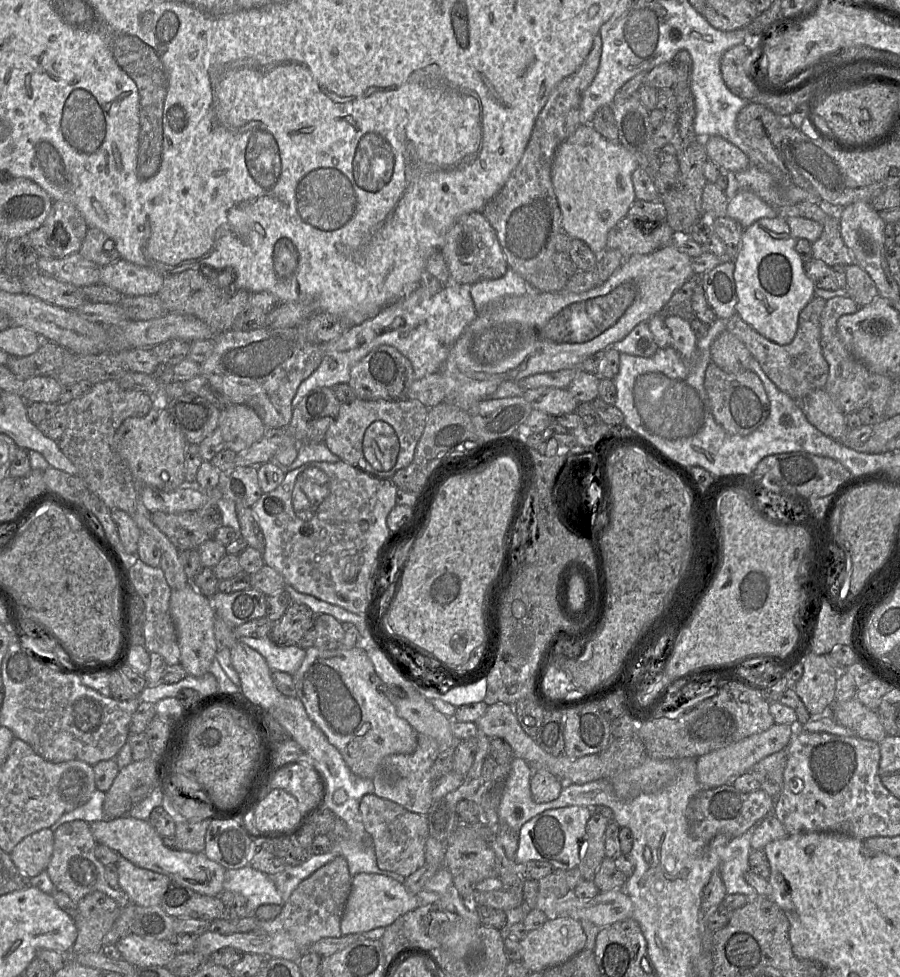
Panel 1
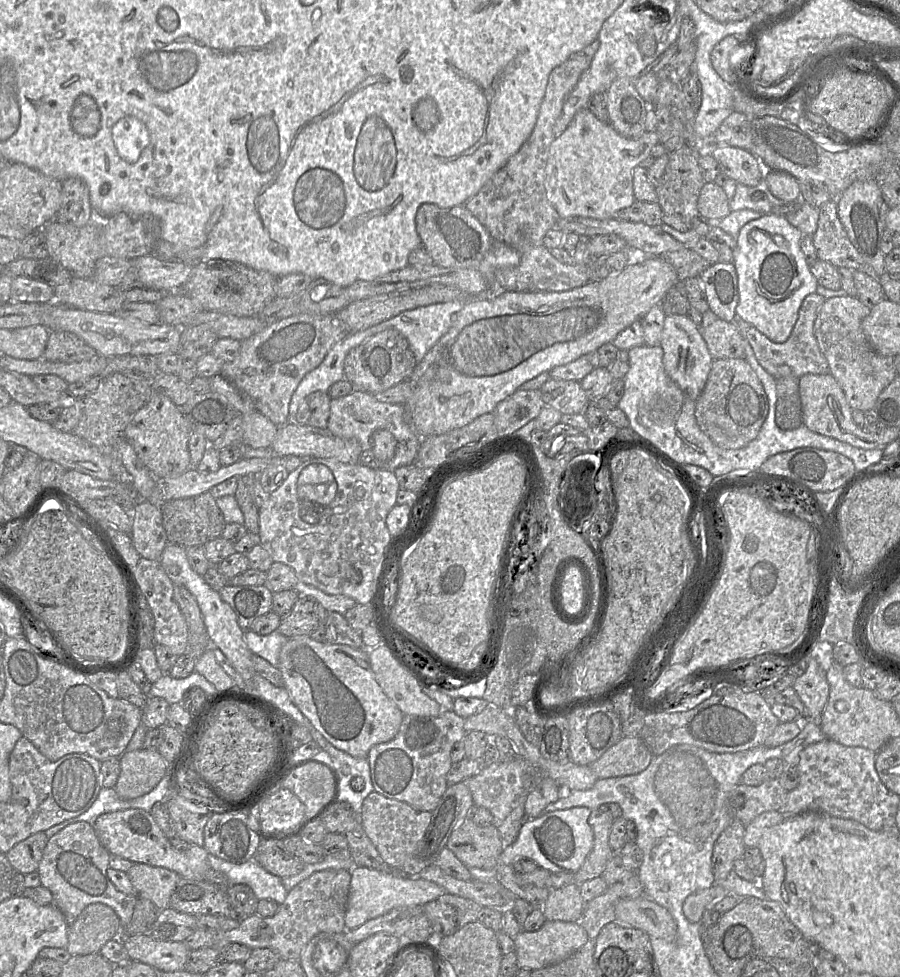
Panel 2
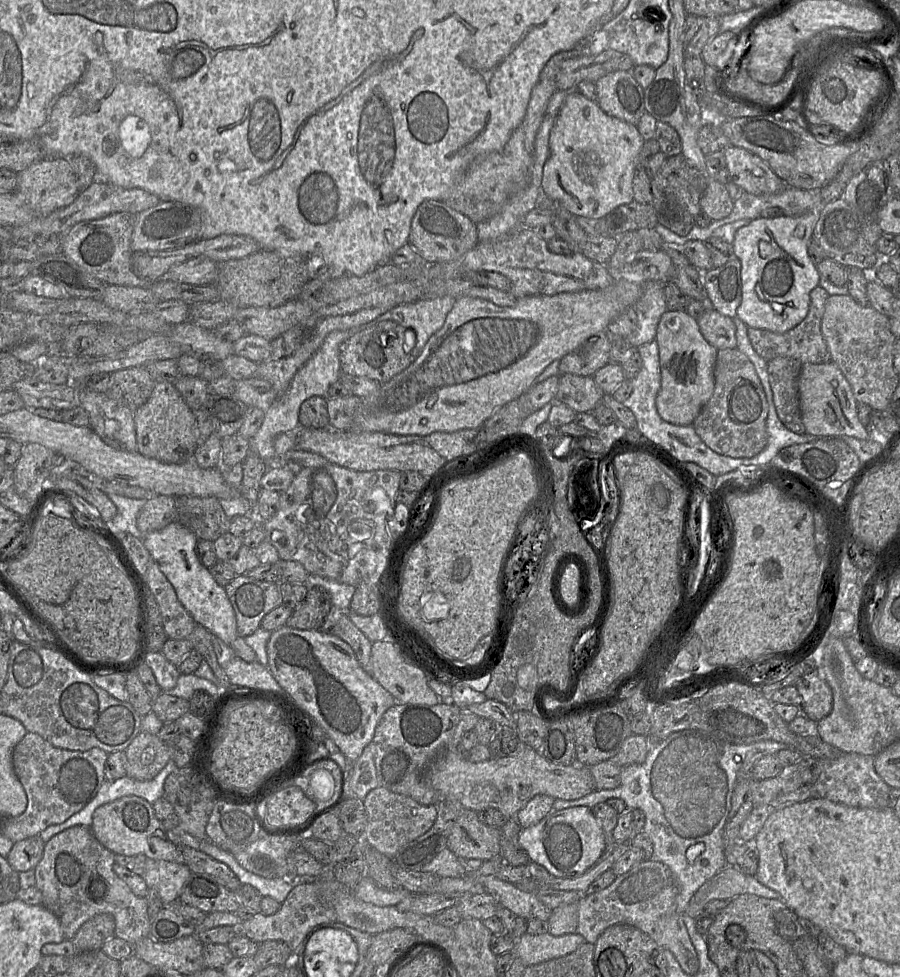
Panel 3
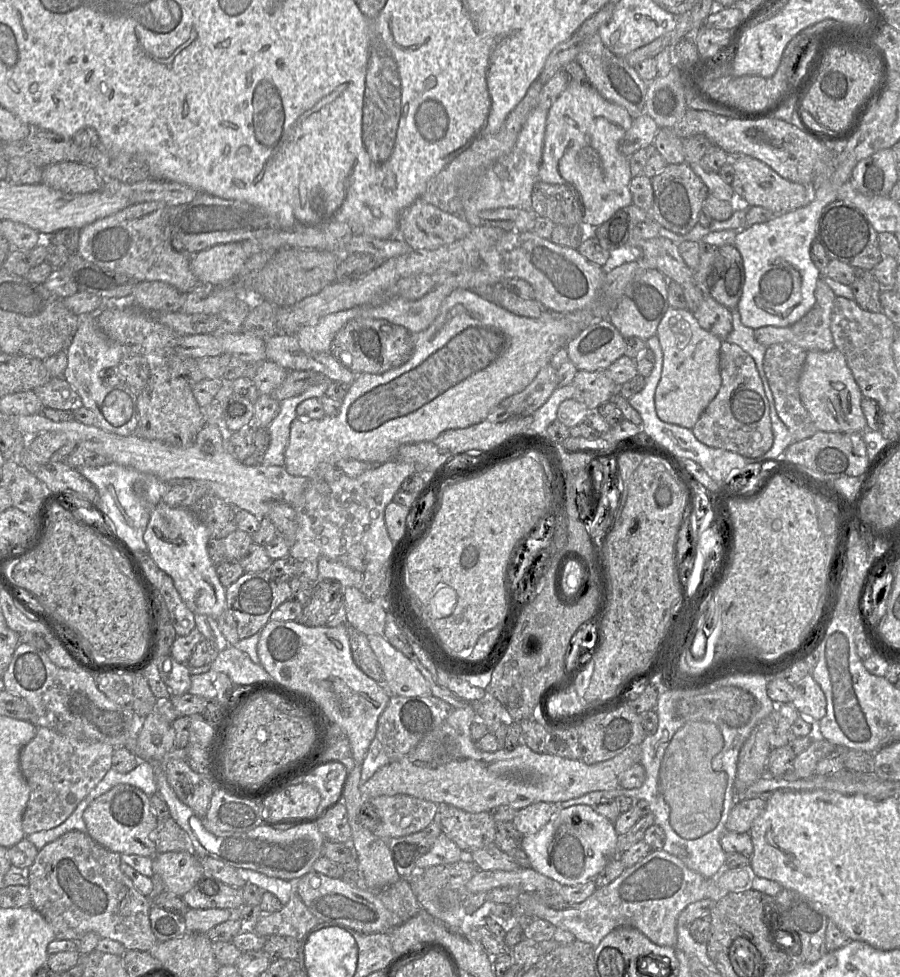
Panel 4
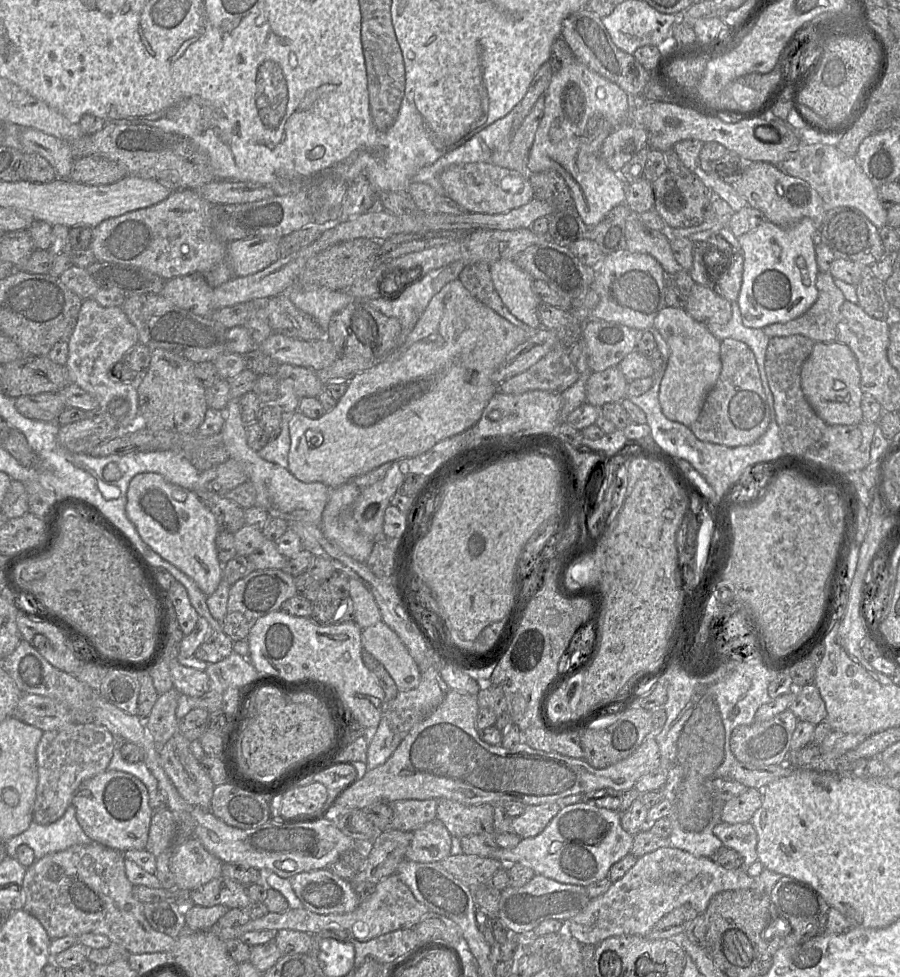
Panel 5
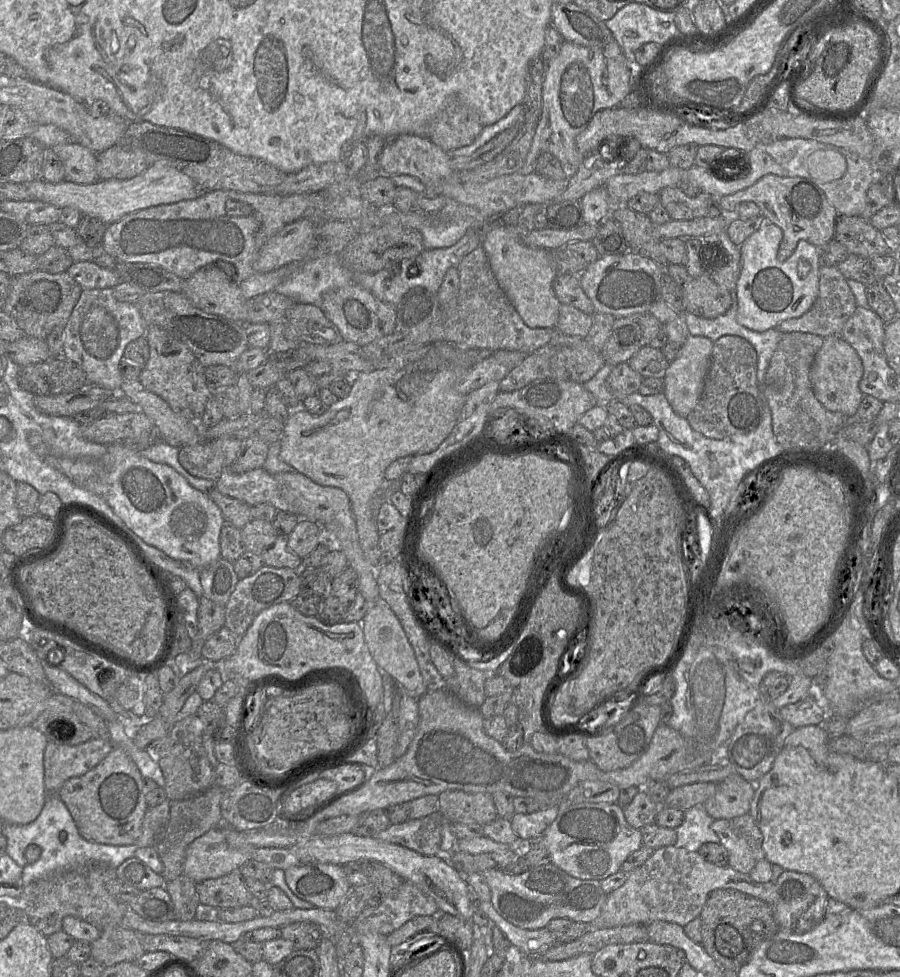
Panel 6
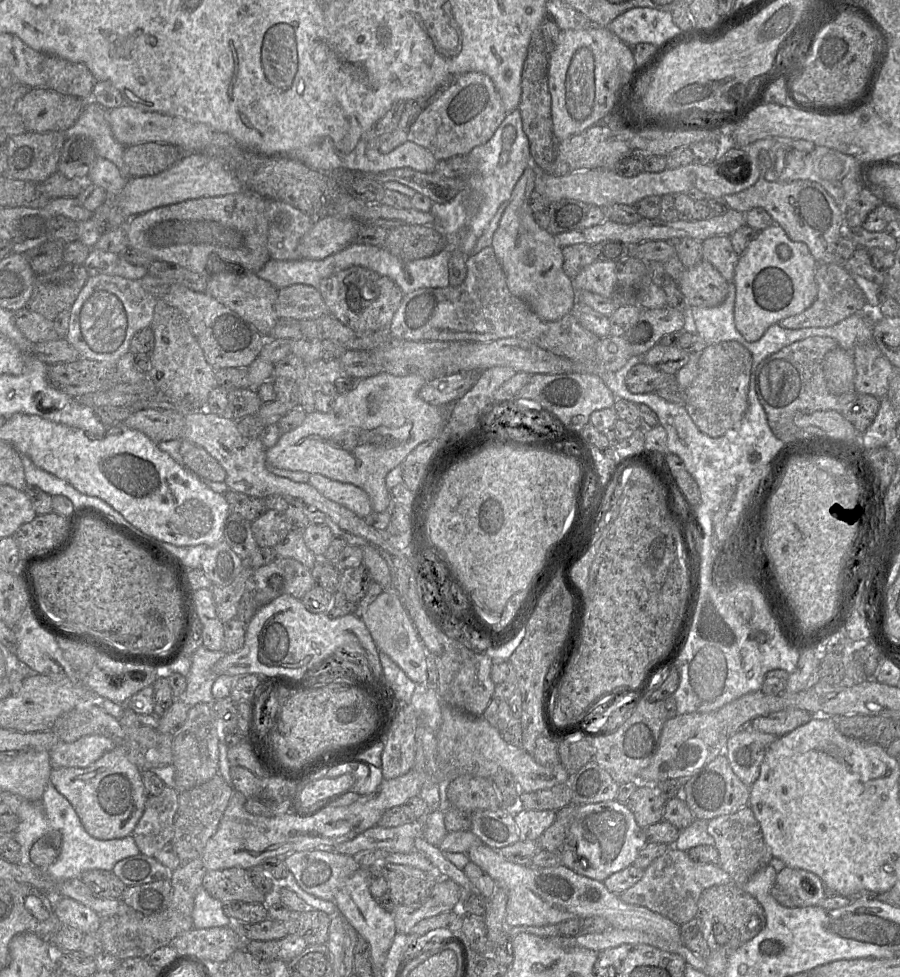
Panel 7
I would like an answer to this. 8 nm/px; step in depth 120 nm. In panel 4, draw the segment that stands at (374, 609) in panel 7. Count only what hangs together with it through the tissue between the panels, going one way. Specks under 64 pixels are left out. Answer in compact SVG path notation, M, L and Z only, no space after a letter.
M384 635L368 636L369 644L384 672L391 695L430 696L430 686L416 665L393 647Z

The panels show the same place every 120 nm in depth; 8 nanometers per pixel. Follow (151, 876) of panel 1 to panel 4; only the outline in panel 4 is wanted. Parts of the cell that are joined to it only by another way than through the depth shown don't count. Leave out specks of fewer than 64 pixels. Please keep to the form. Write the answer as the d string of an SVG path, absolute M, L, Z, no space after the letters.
M189 851L156 854L152 870L153 874L161 877L166 892L180 897L205 875L200 858Z

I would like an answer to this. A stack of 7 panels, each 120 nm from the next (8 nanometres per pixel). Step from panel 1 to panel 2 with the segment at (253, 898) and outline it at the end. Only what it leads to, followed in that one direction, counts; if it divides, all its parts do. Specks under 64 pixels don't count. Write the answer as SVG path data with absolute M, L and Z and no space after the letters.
M208 853L208 862L212 869L224 873L231 884L248 885L258 900L272 899L280 905L287 897L282 878L265 870L254 859L234 864Z

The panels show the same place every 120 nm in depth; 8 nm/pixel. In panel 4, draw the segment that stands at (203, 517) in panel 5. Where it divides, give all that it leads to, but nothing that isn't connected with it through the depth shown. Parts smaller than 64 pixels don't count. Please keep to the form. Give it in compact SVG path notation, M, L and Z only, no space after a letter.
M162 501L151 512L143 536L148 554L159 569L172 578L174 587L187 608L194 614L203 614L217 619L227 609L226 588L221 584L216 566L207 552L207 543L210 538L208 528L189 509L172 508Z

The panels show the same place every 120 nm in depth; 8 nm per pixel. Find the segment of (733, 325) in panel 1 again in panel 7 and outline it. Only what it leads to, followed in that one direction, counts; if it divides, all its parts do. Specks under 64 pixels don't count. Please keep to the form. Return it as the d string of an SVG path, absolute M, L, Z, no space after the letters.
M836 263L817 264L815 269L817 297L814 303L800 314L785 318L777 324L786 329L831 327L858 311L868 311L865 296L856 285L852 274Z

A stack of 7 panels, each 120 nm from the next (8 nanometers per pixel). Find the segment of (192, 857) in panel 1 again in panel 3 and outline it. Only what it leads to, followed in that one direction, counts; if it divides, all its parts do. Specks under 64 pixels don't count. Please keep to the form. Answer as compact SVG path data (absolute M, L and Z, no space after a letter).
M125 796L98 807L93 813L90 829L99 843L115 855L145 856L154 860L184 863L180 846L169 839L169 832L157 819L152 804L144 798Z

